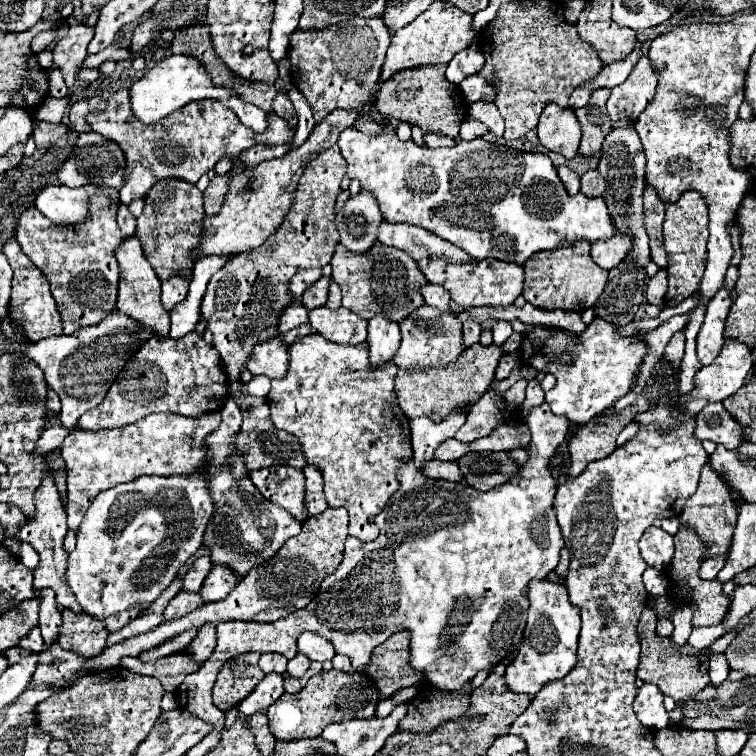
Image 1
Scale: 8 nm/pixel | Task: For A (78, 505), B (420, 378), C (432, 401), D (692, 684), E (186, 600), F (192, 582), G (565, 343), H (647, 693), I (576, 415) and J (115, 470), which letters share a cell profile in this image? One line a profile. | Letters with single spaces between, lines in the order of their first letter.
A J
B C
D
E
F
G I
H

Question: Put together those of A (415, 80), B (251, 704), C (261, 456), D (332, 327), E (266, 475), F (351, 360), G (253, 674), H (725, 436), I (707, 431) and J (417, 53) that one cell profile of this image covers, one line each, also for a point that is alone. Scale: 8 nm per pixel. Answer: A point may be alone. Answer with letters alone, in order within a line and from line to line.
A
B
C
D
E
F
G
H I
J

